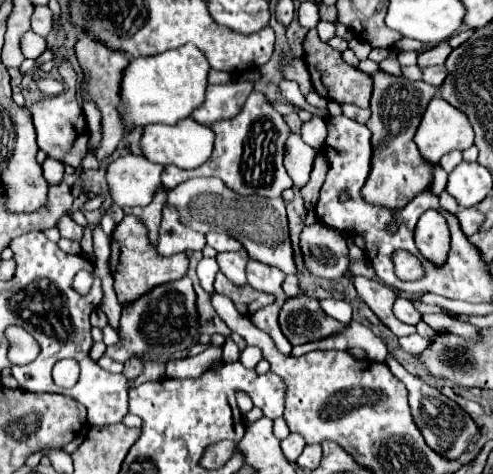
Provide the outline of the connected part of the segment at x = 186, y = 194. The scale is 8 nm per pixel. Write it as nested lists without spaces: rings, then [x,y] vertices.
[[[193,178],[185,180],[173,190],[167,190],[167,204],[179,212],[179,218],[187,228],[203,234],[225,230],[229,236],[237,238],[243,244],[243,248],[249,252],[249,258],[275,266],[285,274],[295,274],[283,198],[243,198],[241,194],[229,190],[219,178]]]

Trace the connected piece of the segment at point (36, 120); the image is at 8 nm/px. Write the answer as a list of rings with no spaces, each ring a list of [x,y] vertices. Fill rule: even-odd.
[[[63,59],[63,67],[61,67],[59,73],[67,83],[67,92],[63,92],[57,98],[51,98],[51,100],[41,100],[41,102],[33,104],[29,110],[33,114],[33,124],[35,124],[35,130],[37,130],[37,144],[39,144],[39,148],[47,156],[61,160],[63,164],[71,164],[75,168],[81,168],[81,160],[87,154],[89,130],[87,130],[85,114],[83,114],[83,110],[81,110],[76,98],[78,77],[77,74],[74,75],[74,71],[66,61],[66,59]]]

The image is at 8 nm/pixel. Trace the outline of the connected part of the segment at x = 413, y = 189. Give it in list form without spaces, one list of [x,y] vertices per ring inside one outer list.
[[[381,70],[373,74],[373,96],[371,96],[371,118],[367,122],[373,132],[373,168],[361,194],[367,202],[381,204],[387,208],[403,208],[421,190],[433,182],[433,164],[425,162],[413,140],[423,112],[429,100],[437,94],[437,88],[425,82],[409,82],[405,78],[393,78]]]

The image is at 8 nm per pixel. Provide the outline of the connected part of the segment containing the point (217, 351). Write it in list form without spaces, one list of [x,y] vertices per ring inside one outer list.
[[[209,346],[205,352],[201,352],[197,356],[169,362],[167,364],[167,376],[173,376],[173,378],[199,378],[217,360],[221,360],[221,348]]]

